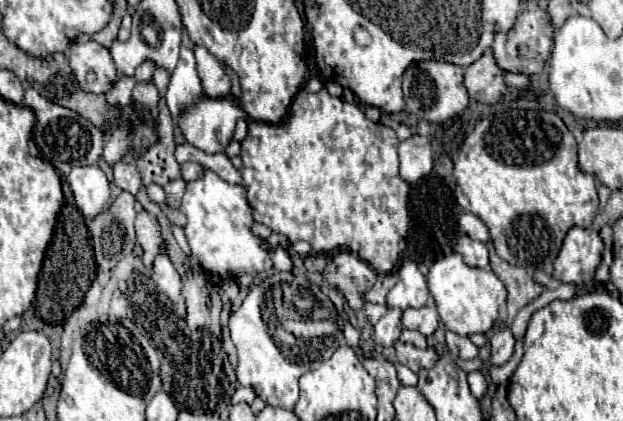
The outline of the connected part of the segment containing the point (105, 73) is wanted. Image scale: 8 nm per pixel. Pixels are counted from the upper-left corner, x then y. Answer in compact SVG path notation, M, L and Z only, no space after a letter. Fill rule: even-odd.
M95 40L83 44L71 44L69 48L69 64L73 68L75 78L81 88L95 94L107 94L121 78L119 70L115 70L115 62L105 46ZM89 74L93 78L89 80Z

